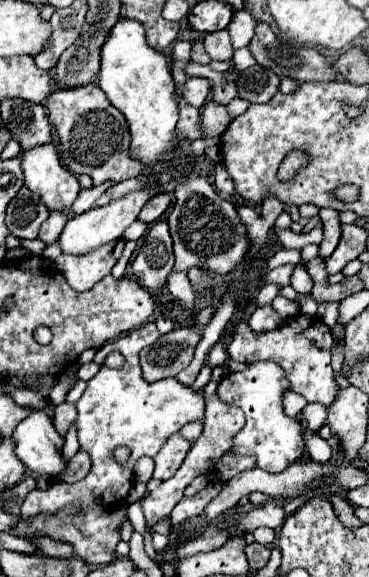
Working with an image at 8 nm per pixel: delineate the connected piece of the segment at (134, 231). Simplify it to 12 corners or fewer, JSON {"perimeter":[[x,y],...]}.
{"perimeter":[[135,221],[125,229],[123,237],[137,241],[149,225]]}

